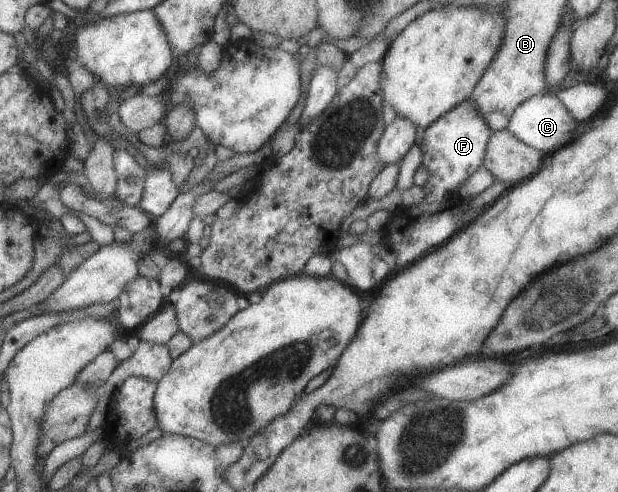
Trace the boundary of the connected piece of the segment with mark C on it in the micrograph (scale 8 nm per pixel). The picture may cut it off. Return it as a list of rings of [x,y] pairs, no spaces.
[[[534,95],[516,107],[510,119],[508,130],[523,143],[530,145],[543,156],[552,155],[563,146],[572,142],[578,134],[576,130],[577,120],[569,114],[568,109],[557,96]]]

